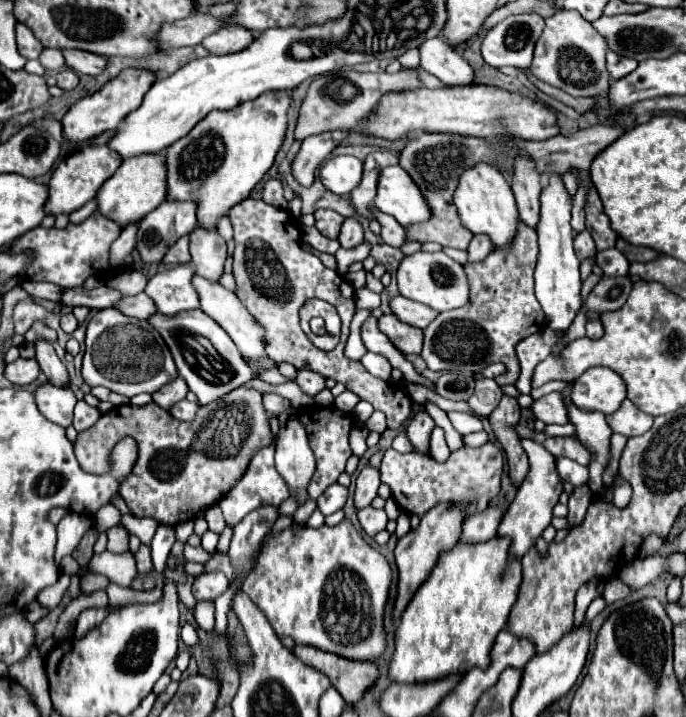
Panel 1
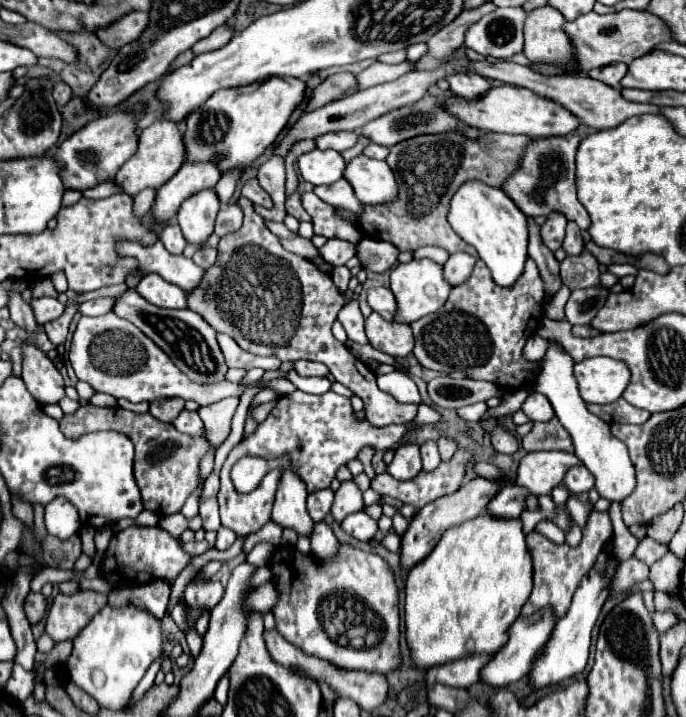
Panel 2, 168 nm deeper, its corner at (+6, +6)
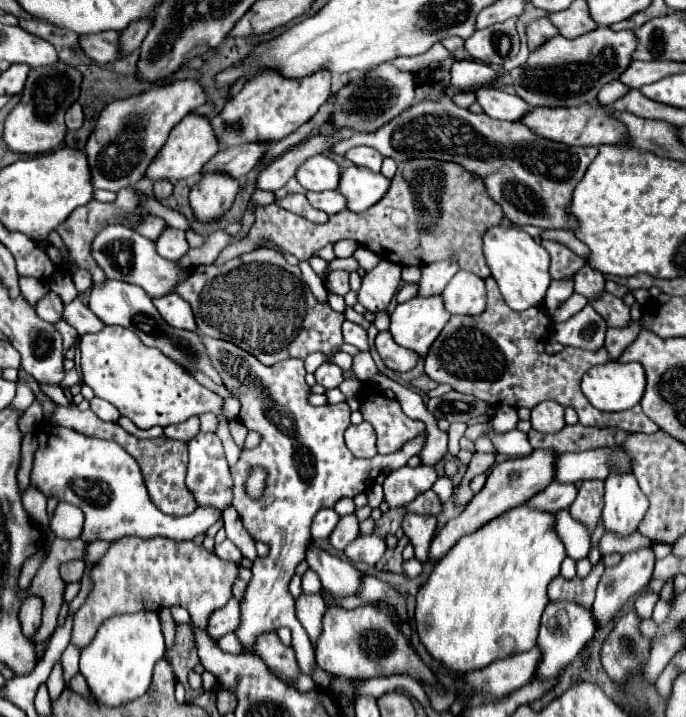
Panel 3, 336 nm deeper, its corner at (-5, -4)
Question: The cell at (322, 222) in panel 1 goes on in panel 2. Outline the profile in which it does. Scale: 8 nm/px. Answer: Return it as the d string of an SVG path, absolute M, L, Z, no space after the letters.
M304 193L302 205L308 211L308 215L312 217L316 235L324 235L328 239L340 237L340 239L354 241L354 243L360 241L356 227L350 221L344 221L344 217L338 217L338 211L332 205L320 201L320 197L316 197L314 193Z

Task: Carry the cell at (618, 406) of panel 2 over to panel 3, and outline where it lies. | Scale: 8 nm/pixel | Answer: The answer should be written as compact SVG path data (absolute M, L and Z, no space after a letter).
M493 277L485 279L487 285L487 309L477 317L451 317L437 341L431 345L425 359L425 373L435 383L451 385L459 393L475 395L491 403L493 407L511 405L533 409L537 403L551 399L563 407L573 407L579 415L579 423L595 427L619 427L629 433L655 433L659 427L643 413L641 405L627 411L603 413L591 407L581 393L581 377L597 363L609 361L605 349L589 353L570 346L570 350L549 355L545 343L549 337L549 317L541 307L527 311L513 311L503 303L499 287Z

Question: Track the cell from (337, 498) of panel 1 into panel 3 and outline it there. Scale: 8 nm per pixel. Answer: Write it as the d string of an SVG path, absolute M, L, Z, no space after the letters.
M335 509L319 511L311 523L311 539L327 539L335 529L337 521L339 521L339 515L335 513Z

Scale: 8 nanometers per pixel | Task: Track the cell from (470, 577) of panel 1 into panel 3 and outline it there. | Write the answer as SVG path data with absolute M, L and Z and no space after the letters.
M527 505L513 507L491 523L485 523L479 531L461 537L435 565L431 577L417 595L415 623L427 651L447 669L467 673L487 667L487 663L493 663L495 659L505 659L507 655L535 647L541 615L549 603L547 585L559 575L565 557L565 545L555 531L555 513L535 511Z

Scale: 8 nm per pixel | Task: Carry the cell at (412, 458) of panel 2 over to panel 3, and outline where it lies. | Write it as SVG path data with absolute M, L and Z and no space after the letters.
M401 467L383 481L383 499L389 509L407 507L417 495L431 489L437 473L433 467Z

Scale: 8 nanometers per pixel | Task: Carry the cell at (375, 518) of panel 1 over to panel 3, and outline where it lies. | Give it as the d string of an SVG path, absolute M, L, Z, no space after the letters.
M359 535L353 543L347 545L345 555L349 561L361 561L367 565L375 565L385 553L385 541L377 535Z

